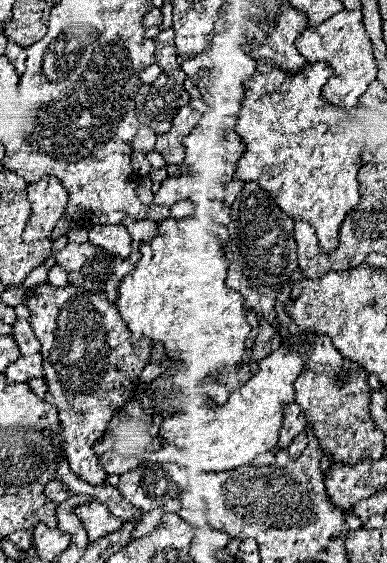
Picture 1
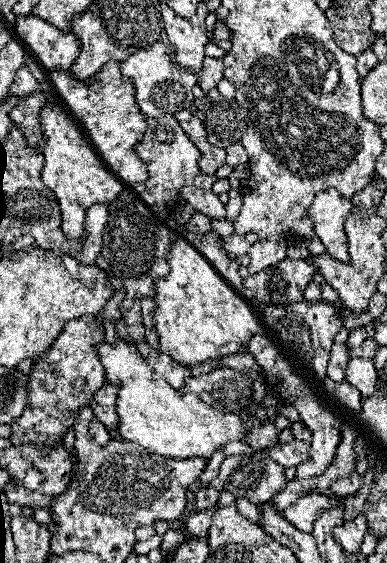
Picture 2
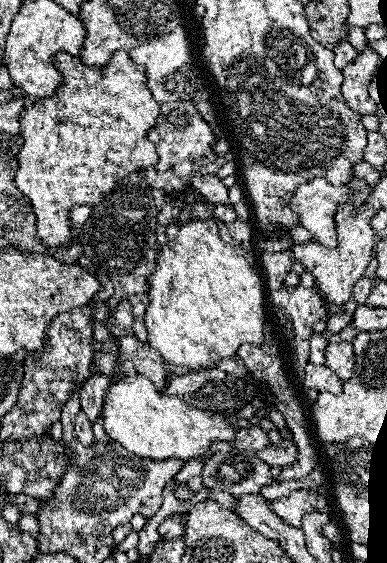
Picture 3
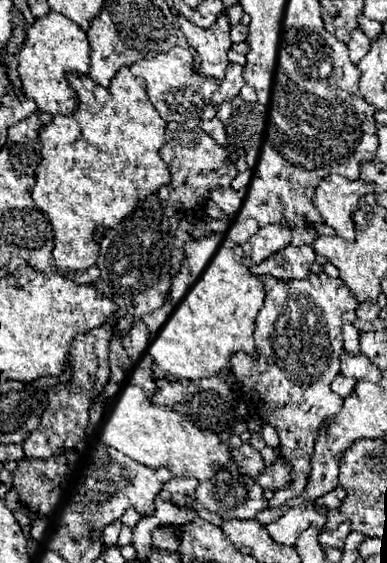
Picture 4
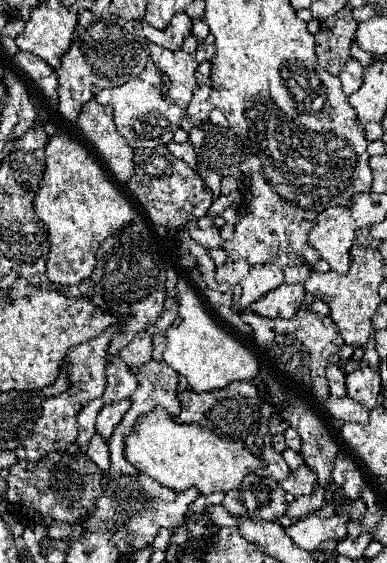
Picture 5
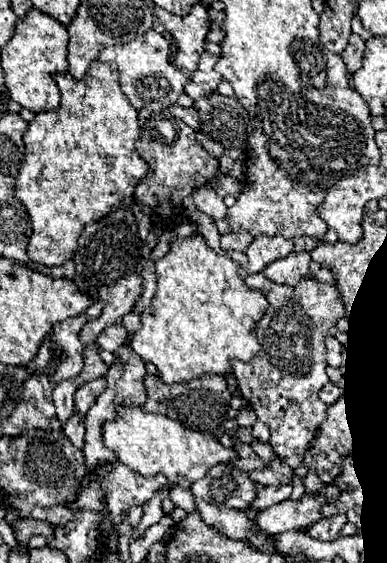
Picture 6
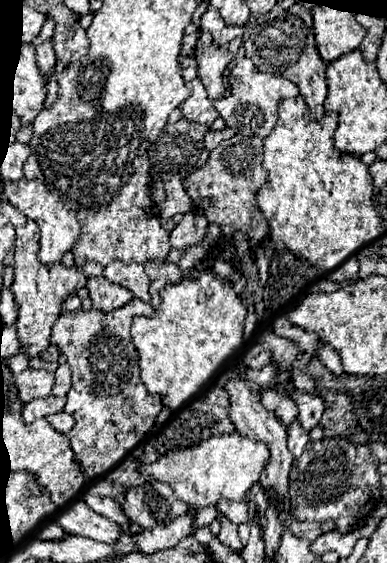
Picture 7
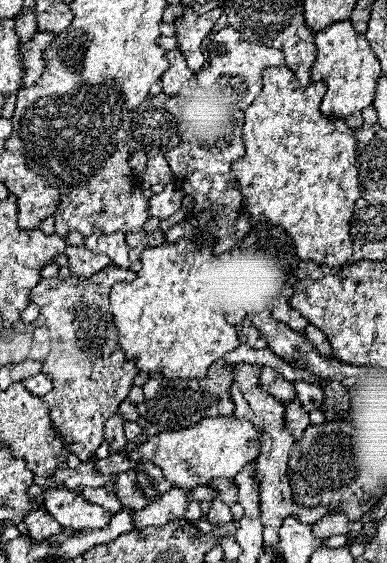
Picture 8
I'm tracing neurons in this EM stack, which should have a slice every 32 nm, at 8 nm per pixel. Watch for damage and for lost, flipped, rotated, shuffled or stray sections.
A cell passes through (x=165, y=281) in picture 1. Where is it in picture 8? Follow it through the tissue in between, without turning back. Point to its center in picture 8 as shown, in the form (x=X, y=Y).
(x=170, y=322)

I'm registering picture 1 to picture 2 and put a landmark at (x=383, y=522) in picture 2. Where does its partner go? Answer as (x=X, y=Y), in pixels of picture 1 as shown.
(x=18, y=529)

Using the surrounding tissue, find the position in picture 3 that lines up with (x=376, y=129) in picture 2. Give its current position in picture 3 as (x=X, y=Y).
(x=359, y=122)

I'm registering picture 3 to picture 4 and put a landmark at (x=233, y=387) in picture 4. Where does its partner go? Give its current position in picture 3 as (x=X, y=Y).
(x=244, y=376)

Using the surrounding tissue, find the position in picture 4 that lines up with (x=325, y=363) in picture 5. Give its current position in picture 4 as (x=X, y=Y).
(x=339, y=322)

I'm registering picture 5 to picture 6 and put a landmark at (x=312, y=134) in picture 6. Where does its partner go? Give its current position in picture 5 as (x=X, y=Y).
(x=306, y=160)

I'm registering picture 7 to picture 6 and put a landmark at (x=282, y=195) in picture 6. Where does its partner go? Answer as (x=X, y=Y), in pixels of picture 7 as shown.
(x=116, y=217)

